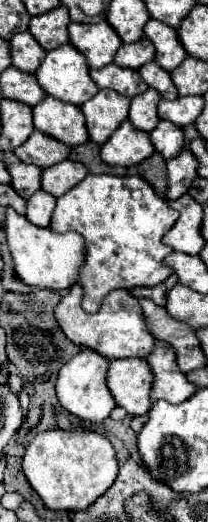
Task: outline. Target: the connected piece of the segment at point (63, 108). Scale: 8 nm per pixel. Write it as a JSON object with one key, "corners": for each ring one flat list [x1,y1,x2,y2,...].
{"corners":[[45,97,33,107,33,123,37,131,69,147,77,147,89,141,81,109,77,105,57,101,55,97]]}

